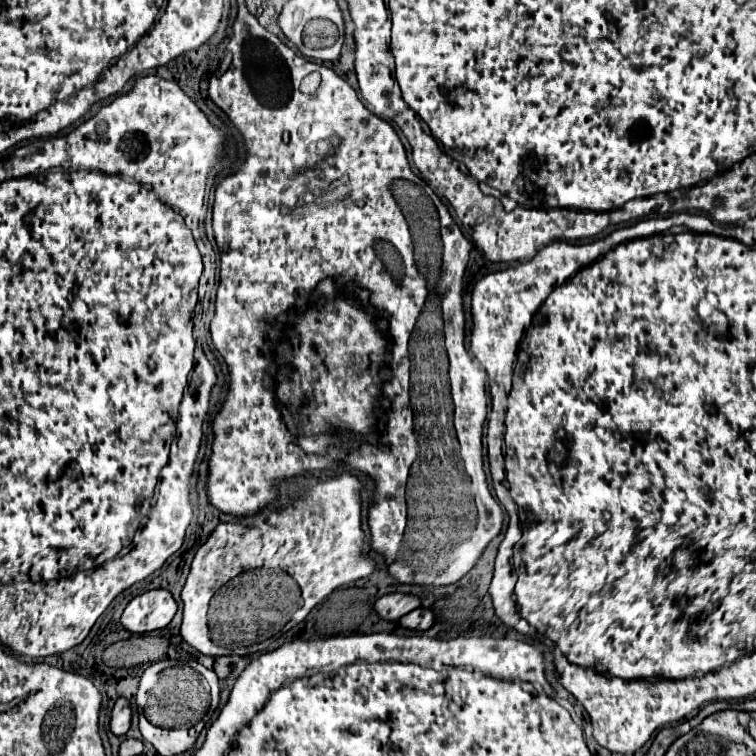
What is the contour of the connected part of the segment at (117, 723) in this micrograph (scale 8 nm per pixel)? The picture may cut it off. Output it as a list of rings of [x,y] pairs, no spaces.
[[[120,697],[114,707],[112,707],[112,715],[110,715],[110,731],[118,737],[122,737],[128,729],[130,729],[130,719],[132,719],[132,709],[128,705],[128,701],[124,697]]]

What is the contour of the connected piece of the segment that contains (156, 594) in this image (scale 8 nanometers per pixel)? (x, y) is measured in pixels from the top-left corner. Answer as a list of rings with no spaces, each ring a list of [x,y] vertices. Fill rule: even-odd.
[[[146,591],[126,605],[120,623],[130,633],[150,633],[166,627],[176,609],[176,601],[168,591]]]

